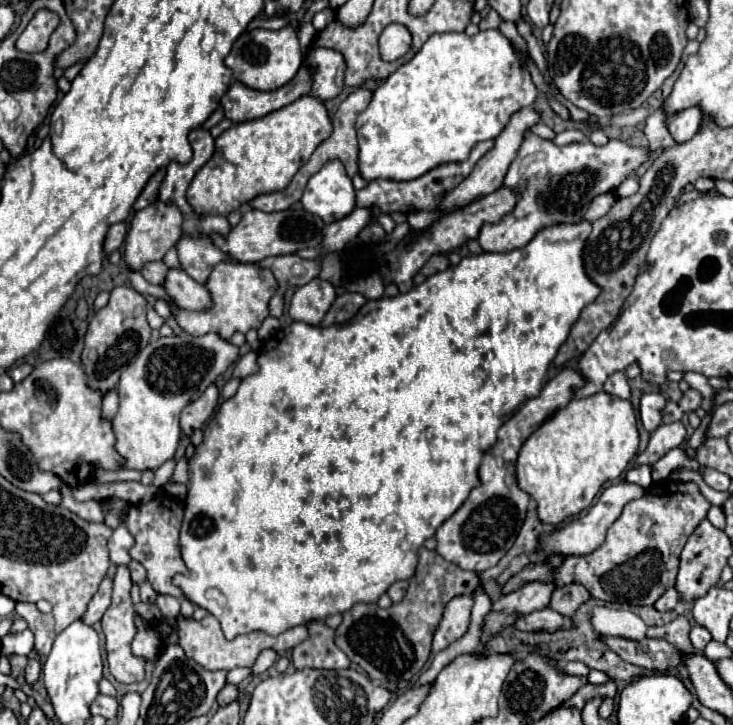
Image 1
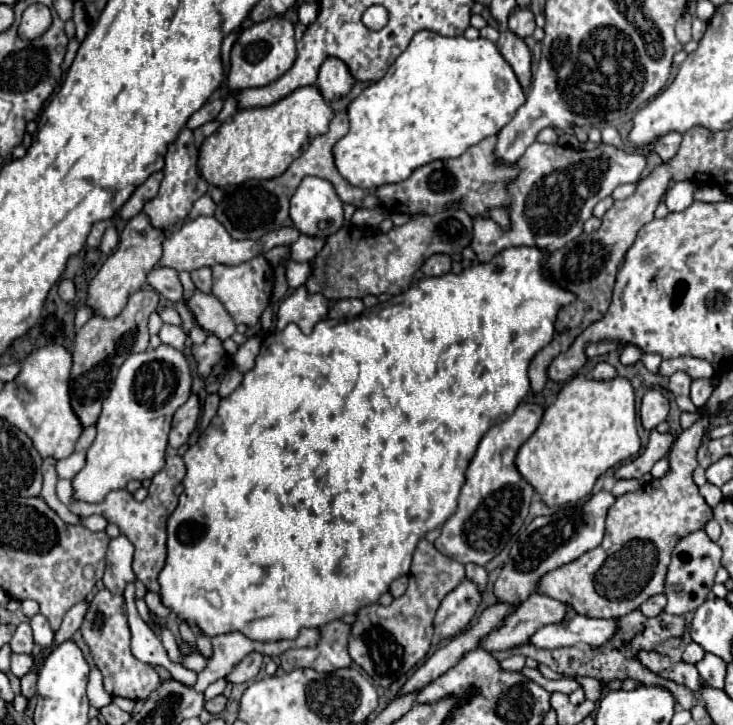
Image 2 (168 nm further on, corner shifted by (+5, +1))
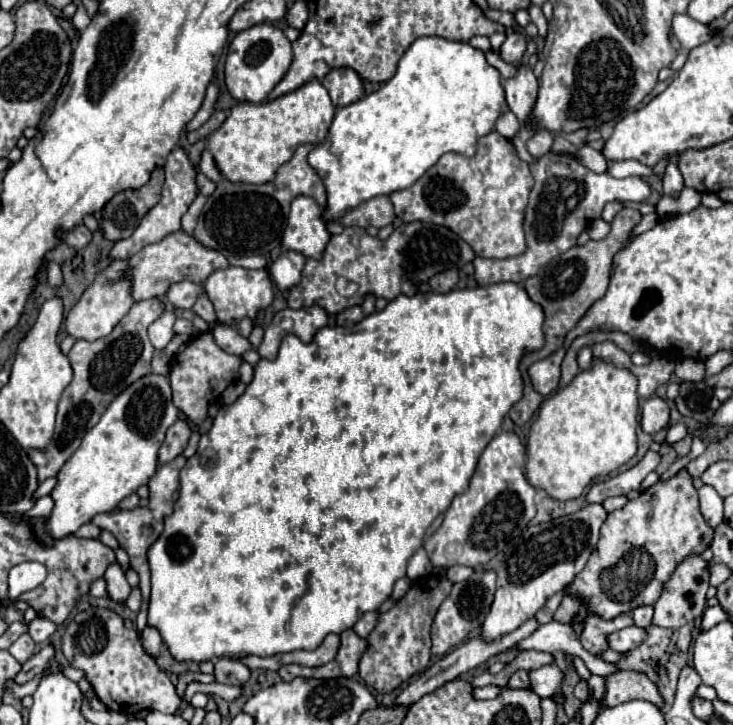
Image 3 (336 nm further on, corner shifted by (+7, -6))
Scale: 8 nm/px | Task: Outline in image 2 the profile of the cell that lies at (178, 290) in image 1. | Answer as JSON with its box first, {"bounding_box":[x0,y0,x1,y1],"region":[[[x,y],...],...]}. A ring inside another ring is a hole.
{"bounding_box":[187,290,235,340],"region":[[[195,290],[191,294],[191,298],[187,300],[187,306],[203,330],[213,332],[221,340],[233,336],[235,322],[231,320],[231,316],[223,308],[223,304],[213,294],[205,294],[201,290]]]}

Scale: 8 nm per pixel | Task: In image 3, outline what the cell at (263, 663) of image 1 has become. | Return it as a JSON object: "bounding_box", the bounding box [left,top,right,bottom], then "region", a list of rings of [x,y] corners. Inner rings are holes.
{"bounding_box":[215,657,251,685],"region":[[[221,657],[215,661],[215,679],[217,683],[225,683],[225,685],[243,685],[247,683],[251,671],[247,665],[243,665],[241,661],[229,659],[229,657]]]}

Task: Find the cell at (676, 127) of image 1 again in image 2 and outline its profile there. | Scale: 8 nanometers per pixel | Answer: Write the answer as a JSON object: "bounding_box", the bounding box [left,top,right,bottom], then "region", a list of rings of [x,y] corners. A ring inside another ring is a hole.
{"bounding_box":[655,132,683,162],"region":[[[667,132],[655,140],[655,152],[661,156],[663,162],[671,160],[677,154],[681,138],[683,138],[681,132]]]}

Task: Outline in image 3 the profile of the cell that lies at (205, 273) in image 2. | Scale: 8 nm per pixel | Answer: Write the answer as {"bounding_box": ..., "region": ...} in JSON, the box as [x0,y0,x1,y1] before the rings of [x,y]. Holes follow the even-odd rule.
{"bounding_box":[193,297,217,325],"region":[[[199,297],[197,303],[195,303],[195,307],[193,307],[193,311],[195,311],[203,321],[207,321],[209,325],[217,321],[217,315],[215,315],[215,309],[213,309],[213,303],[211,303],[207,297]]]}

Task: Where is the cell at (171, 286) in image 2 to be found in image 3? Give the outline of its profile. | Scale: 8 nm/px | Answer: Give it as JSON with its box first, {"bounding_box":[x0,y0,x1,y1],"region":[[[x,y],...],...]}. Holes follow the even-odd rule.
{"bounding_box":[167,281,205,309],"region":[[[181,281],[177,285],[173,285],[173,289],[169,289],[167,297],[173,303],[175,309],[193,309],[195,301],[205,293],[205,287],[201,283],[193,283],[193,281]]]}

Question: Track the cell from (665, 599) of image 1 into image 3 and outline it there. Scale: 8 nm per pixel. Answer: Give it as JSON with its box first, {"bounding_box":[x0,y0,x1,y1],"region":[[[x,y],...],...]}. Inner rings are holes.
{"bounding_box":[633,607,653,627],"region":[[[651,607],[633,609],[633,621],[635,621],[637,627],[649,627],[651,625],[651,617],[653,617],[653,609]]]}

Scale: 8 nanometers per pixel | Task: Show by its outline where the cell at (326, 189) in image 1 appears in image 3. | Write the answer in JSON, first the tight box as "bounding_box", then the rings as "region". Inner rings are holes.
{"bounding_box":[281,197,329,259],"region":[[[295,197],[281,239],[283,251],[297,251],[307,259],[321,259],[329,233],[321,219],[321,207],[311,197]]]}

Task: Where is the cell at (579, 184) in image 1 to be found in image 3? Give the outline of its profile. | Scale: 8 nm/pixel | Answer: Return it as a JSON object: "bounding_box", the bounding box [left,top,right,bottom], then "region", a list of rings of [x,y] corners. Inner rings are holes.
{"bounding_box":[473,153,651,285],"region":[[[547,153],[547,155],[539,157],[537,163],[531,165],[531,173],[533,173],[533,179],[535,179],[535,187],[531,191],[527,213],[525,213],[527,251],[523,255],[511,257],[511,259],[483,259],[483,257],[475,257],[473,267],[475,267],[475,279],[477,279],[479,285],[493,285],[493,283],[505,283],[505,281],[523,283],[525,279],[537,275],[537,271],[539,271],[541,265],[545,265],[553,257],[557,257],[557,255],[565,253],[567,249],[571,249],[575,245],[577,237],[581,235],[581,231],[593,219],[599,219],[601,217],[601,211],[603,211],[605,203],[609,203],[609,201],[645,201],[651,195],[651,187],[641,177],[615,179],[609,173],[597,175],[597,173],[589,171],[585,165],[581,165],[571,155],[553,155],[553,153]]]}

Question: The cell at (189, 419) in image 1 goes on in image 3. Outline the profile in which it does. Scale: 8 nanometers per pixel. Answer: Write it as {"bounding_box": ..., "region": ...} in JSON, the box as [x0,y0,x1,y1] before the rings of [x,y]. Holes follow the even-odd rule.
{"bounding_box":[159,421,191,465],"region":[[[177,421],[175,425],[169,427],[169,433],[159,449],[159,463],[165,465],[169,461],[173,461],[177,455],[183,453],[183,449],[187,447],[187,441],[189,441],[189,435],[191,435],[191,429],[187,425],[187,421]]]}

